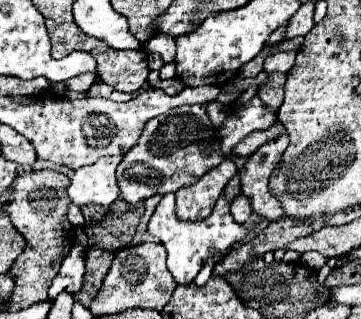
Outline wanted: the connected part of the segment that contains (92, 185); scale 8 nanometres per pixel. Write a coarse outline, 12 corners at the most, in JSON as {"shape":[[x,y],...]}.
{"shape":[[105,157],[73,173],[71,203],[111,205],[121,157]]}

